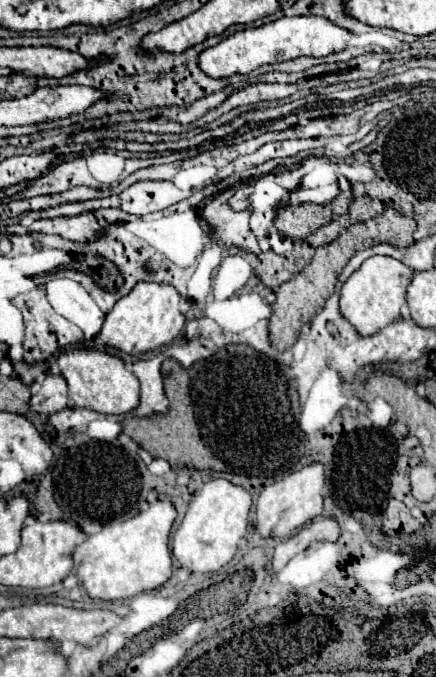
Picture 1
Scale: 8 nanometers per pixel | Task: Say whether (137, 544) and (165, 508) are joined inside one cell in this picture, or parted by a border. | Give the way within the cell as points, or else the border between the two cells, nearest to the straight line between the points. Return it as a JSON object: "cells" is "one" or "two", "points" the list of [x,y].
{"cells":"one","points":[[136,538]]}

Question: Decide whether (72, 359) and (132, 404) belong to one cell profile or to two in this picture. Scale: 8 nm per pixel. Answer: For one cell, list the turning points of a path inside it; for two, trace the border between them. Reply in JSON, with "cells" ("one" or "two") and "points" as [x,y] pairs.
{"cells":"one","points":[[116,379]]}

